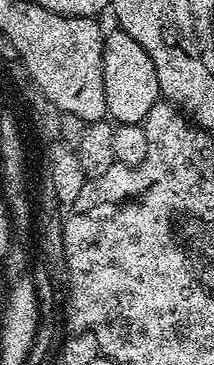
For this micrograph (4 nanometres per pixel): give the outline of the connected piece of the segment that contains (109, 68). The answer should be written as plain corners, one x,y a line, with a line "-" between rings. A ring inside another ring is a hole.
122,30
108,31
103,37
103,77
105,78
105,102
107,116
115,124
142,124
153,110
153,104
161,99
157,70
153,70
153,58
141,50
131,35

